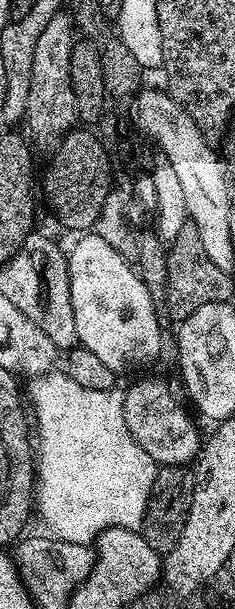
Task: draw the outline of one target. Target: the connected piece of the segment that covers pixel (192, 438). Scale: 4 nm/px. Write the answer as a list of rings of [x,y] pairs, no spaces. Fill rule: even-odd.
[[[146,376],[136,381],[130,389],[125,389],[122,405],[128,434],[132,434],[140,450],[144,450],[144,454],[151,456],[159,466],[186,466],[190,459],[191,463],[199,455],[200,439],[198,428],[194,425],[195,417],[191,409],[183,404],[164,381],[154,376]]]

